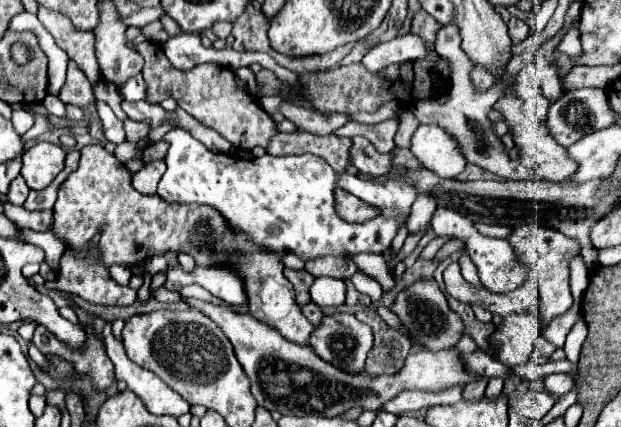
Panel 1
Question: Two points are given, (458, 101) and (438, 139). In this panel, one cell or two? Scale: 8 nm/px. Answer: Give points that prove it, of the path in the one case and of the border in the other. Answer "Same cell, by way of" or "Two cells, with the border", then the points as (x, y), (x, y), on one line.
Two cells, with the border (421, 124), (438, 125), (441, 129), (446, 130), (448, 134), (451, 134), (451, 137), (455, 138), (463, 157), (466, 157), (468, 164)

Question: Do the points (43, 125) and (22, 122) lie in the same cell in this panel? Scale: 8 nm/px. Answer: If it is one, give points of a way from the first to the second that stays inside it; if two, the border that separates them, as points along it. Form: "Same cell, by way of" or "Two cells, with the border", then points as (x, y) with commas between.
Two cells, with the border (22, 135), (25, 135), (25, 133), (27, 133), (27, 131), (29, 131), (33, 127), (35, 123), (33, 115)

